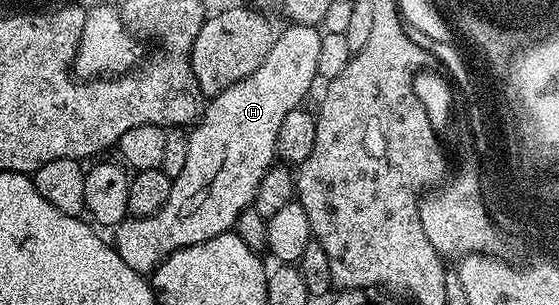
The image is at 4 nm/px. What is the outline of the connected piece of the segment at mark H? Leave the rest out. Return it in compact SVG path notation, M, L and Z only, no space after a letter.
M294 23L286 26L286 31L274 38L271 53L263 57L263 65L255 69L243 81L235 81L223 93L212 96L204 104L201 117L192 124L187 141L187 162L184 163L179 177L175 177L171 185L171 197L167 197L167 205L159 209L159 213L148 215L142 219L126 217L115 228L115 246L119 257L131 269L142 273L152 273L172 251L178 251L191 245L199 245L203 241L211 241L211 237L228 235L236 228L240 215L253 206L253 198L257 195L263 177L274 166L277 155L276 138L283 119L291 110L300 108L313 87L313 79L318 78L319 45L322 32L317 27L308 27Z

